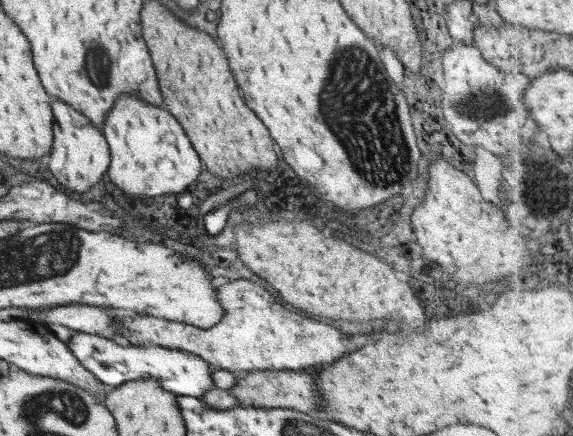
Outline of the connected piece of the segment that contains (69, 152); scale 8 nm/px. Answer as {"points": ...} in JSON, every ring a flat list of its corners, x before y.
{"points":[[60,100,52,101,54,141,46,157,48,170,57,178,63,190,83,194,101,180,110,165,109,147,104,134,85,115]]}

